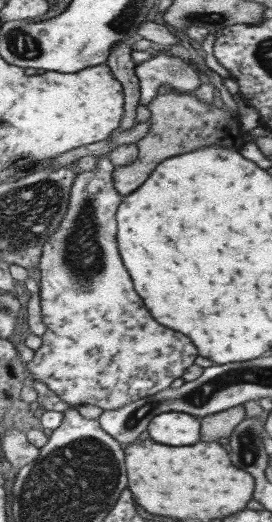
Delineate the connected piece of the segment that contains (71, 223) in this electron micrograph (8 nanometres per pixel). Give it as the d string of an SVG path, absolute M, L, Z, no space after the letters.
M107 155L100 157L99 166L94 171L80 171L74 182L71 193L71 204L68 207L68 213L64 217L61 228L52 234L46 249L44 249L39 271L41 273L41 293L40 306L42 309L42 320L46 325L46 331L42 335L43 346L34 353L34 357L28 362L27 369L29 379L39 379L42 383L49 385L49 388L57 393L66 403L78 407L79 405L96 405L103 411L110 409L120 409L126 407L139 399L156 395L165 389L168 389L176 379L180 379L194 365L196 357L198 357L198 349L192 343L190 337L186 337L180 331L168 329L164 325L160 325L158 321L154 321L154 317L150 315L150 311L146 309L142 297L134 291L134 283L132 277L128 273L128 269L124 267L124 261L120 257L120 249L118 249L119 239L119 221L117 220L117 212L120 205L123 204L124 195L116 189L115 182L117 180L117 173L114 170L114 163Z

